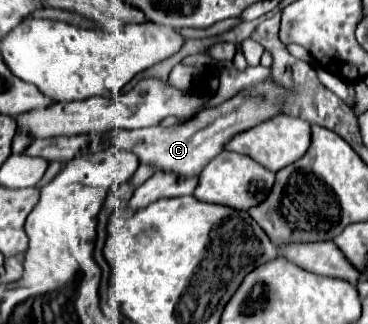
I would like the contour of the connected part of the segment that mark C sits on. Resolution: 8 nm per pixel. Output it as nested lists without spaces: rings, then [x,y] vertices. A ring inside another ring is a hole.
[[[266,81],[254,87],[252,93],[242,91],[238,95],[234,95],[232,99],[220,103],[218,107],[212,109],[204,109],[198,115],[194,115],[194,119],[186,121],[184,125],[174,125],[174,127],[144,127],[144,129],[132,129],[132,131],[118,131],[116,135],[116,147],[118,149],[126,149],[132,151],[140,157],[140,163],[150,163],[156,169],[162,171],[174,171],[182,177],[192,177],[198,175],[202,171],[202,167],[206,167],[206,163],[210,163],[210,159],[214,159],[220,151],[224,151],[224,145],[236,135],[242,133],[258,123],[262,123],[264,119],[270,119],[272,115],[280,113],[280,97],[284,95],[282,87]]]

